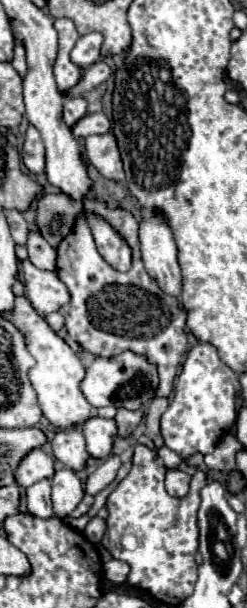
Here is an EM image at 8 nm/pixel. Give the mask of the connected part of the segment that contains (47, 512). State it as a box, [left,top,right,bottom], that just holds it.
[26,480,52,518]

